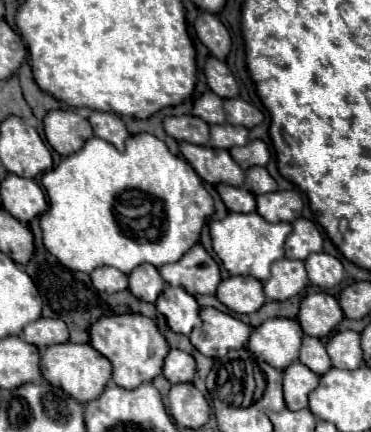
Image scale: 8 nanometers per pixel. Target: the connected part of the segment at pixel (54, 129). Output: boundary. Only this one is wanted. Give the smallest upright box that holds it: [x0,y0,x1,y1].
[43,110,93,156]

